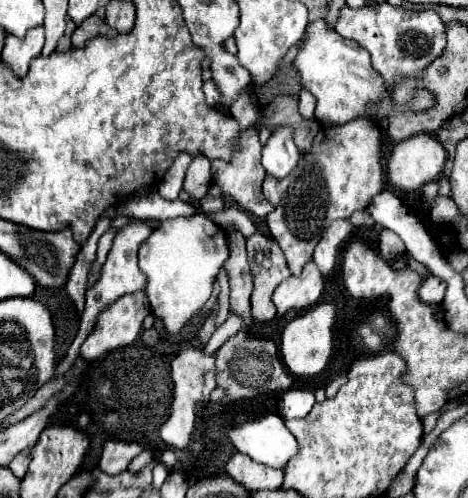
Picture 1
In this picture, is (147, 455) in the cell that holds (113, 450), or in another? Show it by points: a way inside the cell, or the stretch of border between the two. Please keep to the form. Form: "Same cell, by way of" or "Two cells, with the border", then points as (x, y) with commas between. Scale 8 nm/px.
Two cells, with the border (127, 470), (131, 461), (135, 457), (137, 457), (144, 450), (144, 448)

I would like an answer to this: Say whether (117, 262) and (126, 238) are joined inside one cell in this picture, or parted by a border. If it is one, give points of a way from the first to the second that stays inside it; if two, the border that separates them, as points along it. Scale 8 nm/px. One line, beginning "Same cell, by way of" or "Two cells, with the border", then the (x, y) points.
Same cell, by way of (118, 250)

